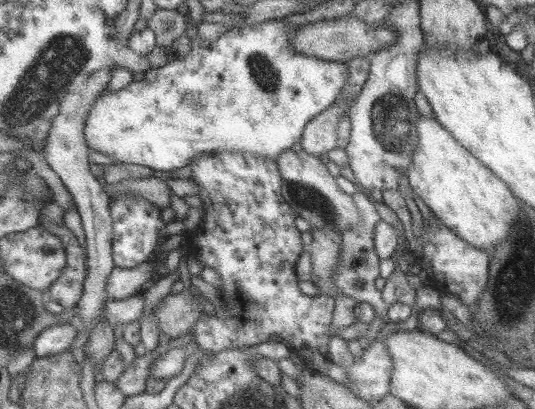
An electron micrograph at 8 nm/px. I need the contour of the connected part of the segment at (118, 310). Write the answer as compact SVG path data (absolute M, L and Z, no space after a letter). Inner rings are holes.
M145 288L139 290L138 293L123 300L109 300L105 303L105 320L109 322L109 326L113 330L117 330L119 326L123 327L125 324L142 318Z

